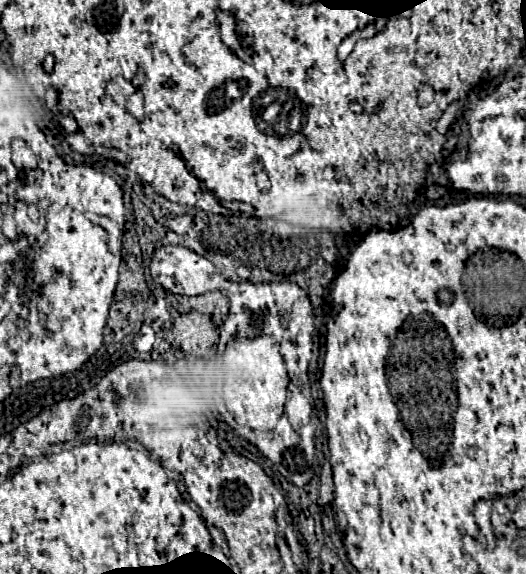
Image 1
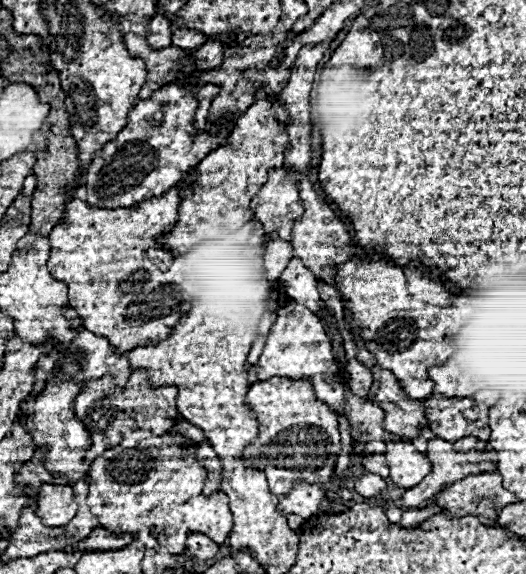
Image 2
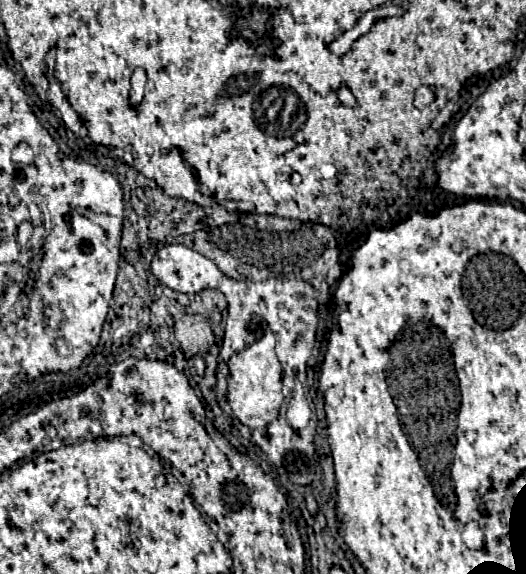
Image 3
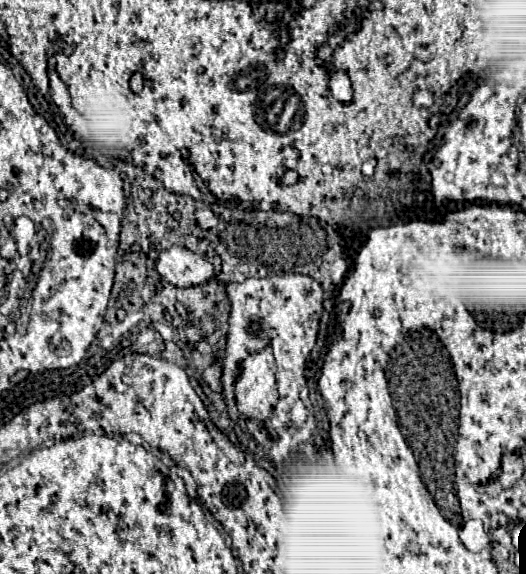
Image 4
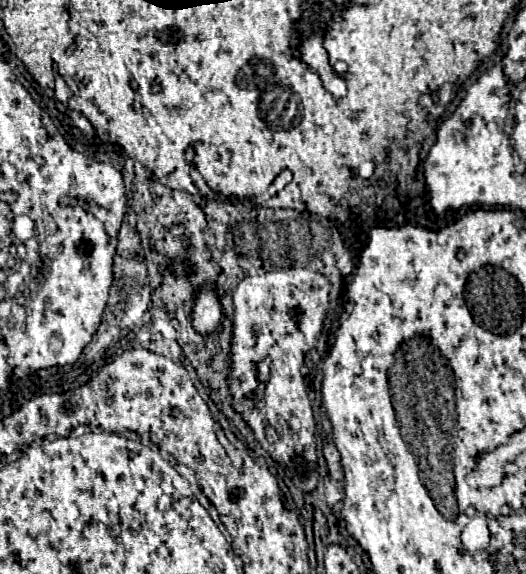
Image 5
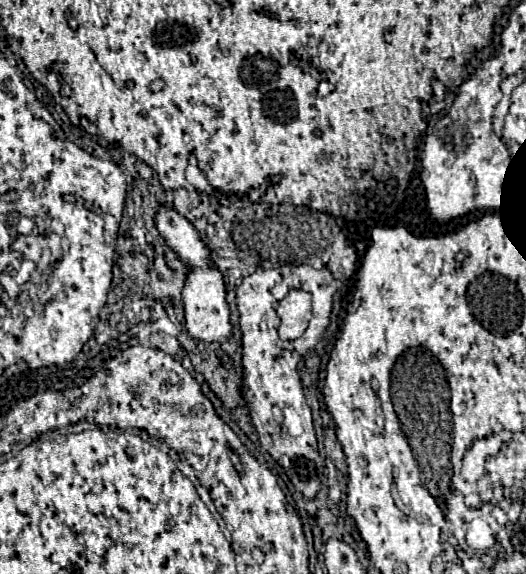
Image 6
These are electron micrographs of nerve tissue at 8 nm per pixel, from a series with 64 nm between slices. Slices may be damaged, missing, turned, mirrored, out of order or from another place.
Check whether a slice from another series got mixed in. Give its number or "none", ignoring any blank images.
2

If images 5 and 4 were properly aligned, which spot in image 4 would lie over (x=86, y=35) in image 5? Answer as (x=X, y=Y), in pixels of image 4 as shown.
(x=86, y=35)

